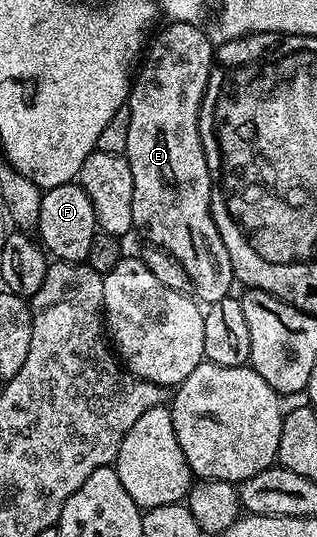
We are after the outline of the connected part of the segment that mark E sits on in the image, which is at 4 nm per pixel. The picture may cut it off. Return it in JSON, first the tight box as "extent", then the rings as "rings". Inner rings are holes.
{"extent":[124,20,236,306],"rings":[[[176,20],[167,25],[162,33],[159,31],[149,41],[128,97],[130,121],[124,155],[128,166],[132,166],[132,218],[134,228],[142,231],[153,247],[168,250],[168,254],[188,270],[193,295],[198,295],[203,305],[209,306],[231,295],[233,288],[230,287],[236,284],[228,250],[224,250],[220,230],[216,230],[216,222],[210,213],[210,171],[198,133],[198,115],[214,68],[216,48],[213,43],[210,45],[198,24]]]}

